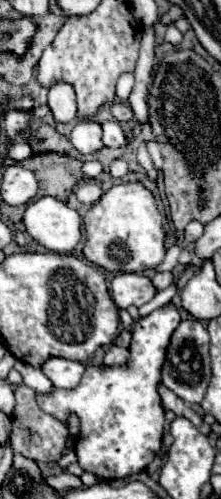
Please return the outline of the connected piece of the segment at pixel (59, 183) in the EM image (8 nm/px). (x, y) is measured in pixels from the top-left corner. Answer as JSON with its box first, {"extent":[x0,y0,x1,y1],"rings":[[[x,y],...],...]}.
{"extent":[21,154,83,202],"rings":[[[35,154],[21,162],[21,166],[31,170],[39,180],[35,200],[53,196],[61,202],[67,202],[73,194],[75,184],[83,180],[81,164],[81,160],[69,158],[65,154]]]}

